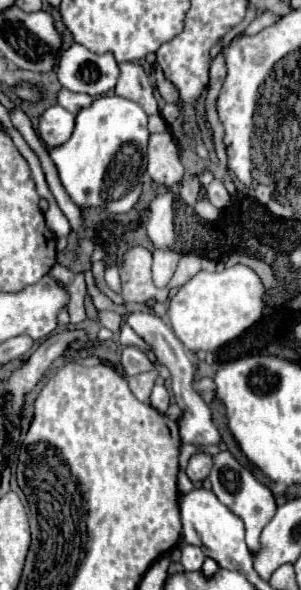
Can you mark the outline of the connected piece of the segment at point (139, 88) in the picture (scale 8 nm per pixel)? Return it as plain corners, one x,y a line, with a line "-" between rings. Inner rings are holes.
120,63
120,79
114,91
116,95
138,103
146,111
146,115
158,113
158,103
154,99
150,75
138,63

